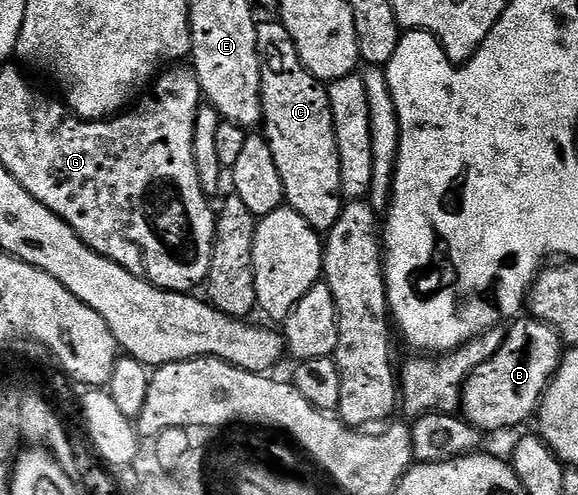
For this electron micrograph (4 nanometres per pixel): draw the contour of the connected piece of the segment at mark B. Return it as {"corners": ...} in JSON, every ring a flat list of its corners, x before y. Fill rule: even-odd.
{"corners":[[531,315,521,316,507,326,499,351,478,371,471,373,460,390,460,409,465,421,485,434,512,429,537,416,544,392,560,365,562,342,546,323]]}

